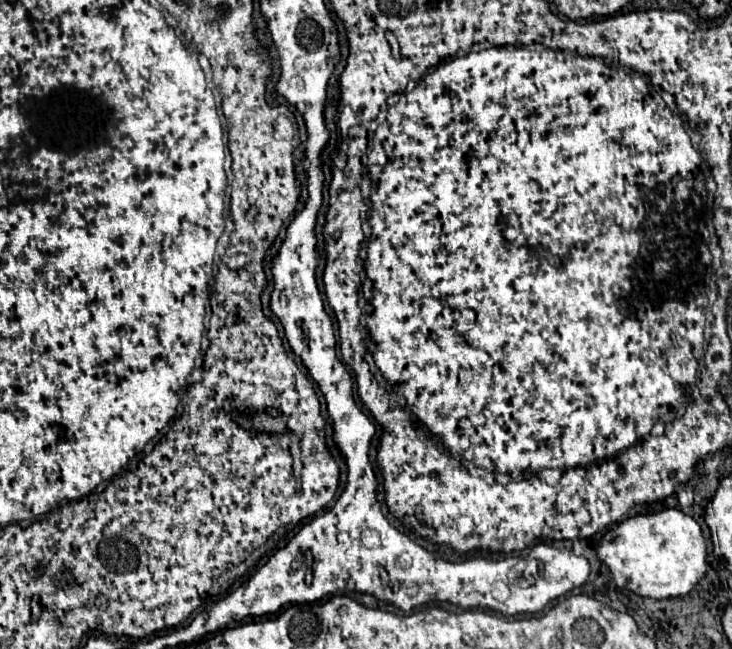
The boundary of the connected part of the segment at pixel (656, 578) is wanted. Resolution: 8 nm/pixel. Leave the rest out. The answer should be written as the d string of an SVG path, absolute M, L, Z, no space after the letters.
M663 509L625 519L601 539L597 555L607 565L617 587L651 599L687 595L707 569L701 527L679 509Z

